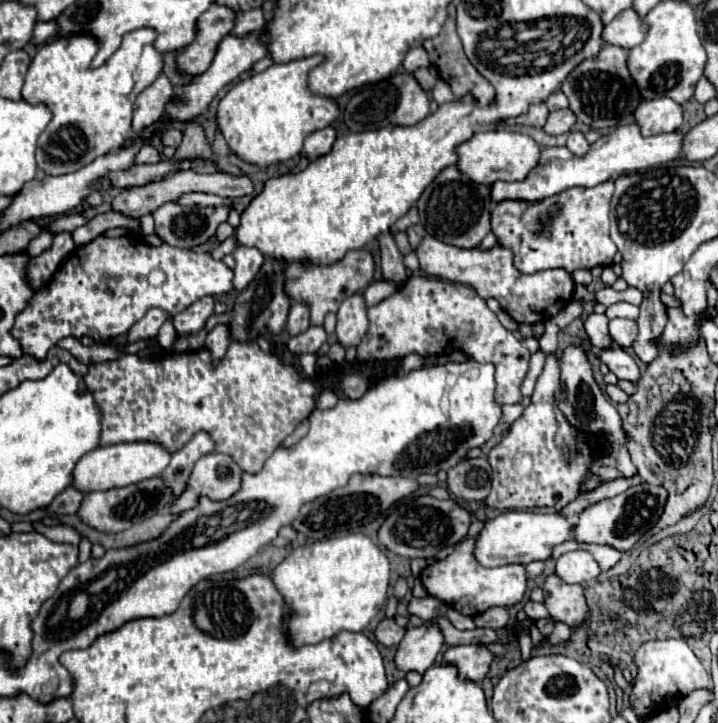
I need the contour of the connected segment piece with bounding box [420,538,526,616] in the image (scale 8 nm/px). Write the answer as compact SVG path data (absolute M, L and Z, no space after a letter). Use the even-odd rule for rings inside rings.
M474 538L460 542L450 556L426 566L420 574L422 586L434 598L448 602L464 616L478 616L492 606L514 606L526 592L526 572L522 564L506 564L498 568L484 568L474 558Z

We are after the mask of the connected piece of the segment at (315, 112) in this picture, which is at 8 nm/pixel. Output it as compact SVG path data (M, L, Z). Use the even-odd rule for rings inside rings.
M310 56L288 64L272 64L268 70L250 76L220 100L216 126L224 136L230 152L246 164L268 168L300 154L304 138L330 126L338 116L338 104L332 98L316 96L308 90L308 72L324 62L324 56Z

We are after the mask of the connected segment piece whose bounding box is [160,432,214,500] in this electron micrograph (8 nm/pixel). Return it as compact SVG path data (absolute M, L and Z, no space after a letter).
M198 432L182 450L172 454L170 464L160 474L160 478L164 478L164 482L168 482L168 486L172 486L172 500L178 500L180 494L184 494L188 478L192 474L192 466L204 454L210 454L212 450L214 450L214 442L212 442L210 434Z

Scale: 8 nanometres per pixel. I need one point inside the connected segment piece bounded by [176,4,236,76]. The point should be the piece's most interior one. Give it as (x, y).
(217, 21)

